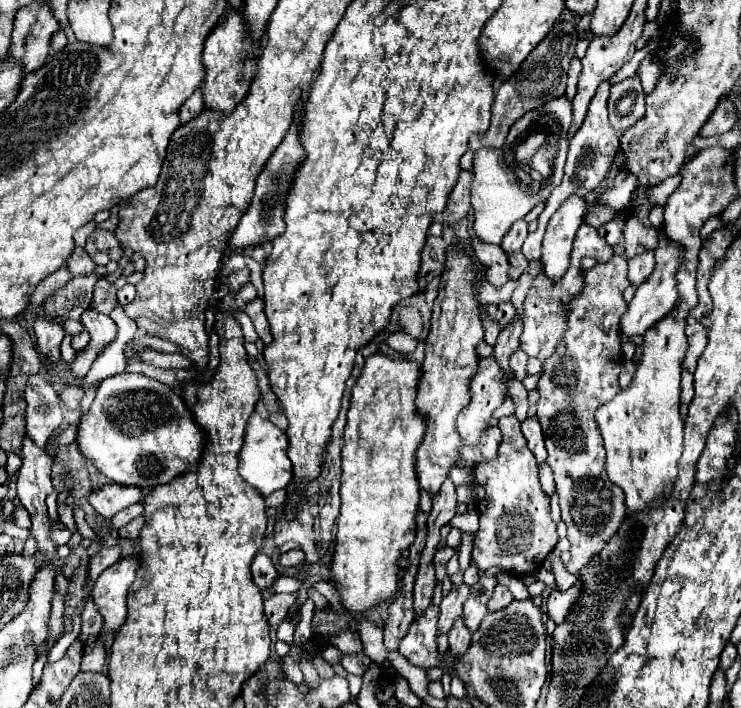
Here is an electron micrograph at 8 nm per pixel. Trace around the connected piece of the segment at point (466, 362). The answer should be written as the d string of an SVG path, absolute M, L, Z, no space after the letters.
M450 248L446 254L446 268L442 272L438 296L432 308L432 328L426 338L426 358L422 362L422 378L418 384L416 412L426 422L424 440L416 450L416 478L420 488L432 498L438 496L440 484L448 478L450 468L460 458L462 440L456 432L456 416L470 402L470 384L478 372L476 346L484 340L484 326L478 316L478 302L474 300L474 276L482 264L472 262L464 252Z

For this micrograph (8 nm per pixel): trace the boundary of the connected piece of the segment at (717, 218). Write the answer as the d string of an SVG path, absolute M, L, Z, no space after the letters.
M714 214L704 226L702 226L702 230L700 230L700 236L702 236L702 242L706 240L706 236L710 236L716 228L722 228L724 226L724 220L722 220L722 214Z

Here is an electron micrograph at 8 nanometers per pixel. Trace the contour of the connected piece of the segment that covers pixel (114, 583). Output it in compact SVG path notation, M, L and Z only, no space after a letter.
M118 560L106 568L92 588L92 598L98 612L104 618L102 636L116 636L126 622L126 596L128 588L134 584L138 572L138 562Z

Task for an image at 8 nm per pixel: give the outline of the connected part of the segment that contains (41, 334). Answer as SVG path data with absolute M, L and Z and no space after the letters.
M36 320L34 334L36 334L36 346L42 352L42 356L50 364L56 364L60 360L60 342L64 338L62 326L52 320Z

